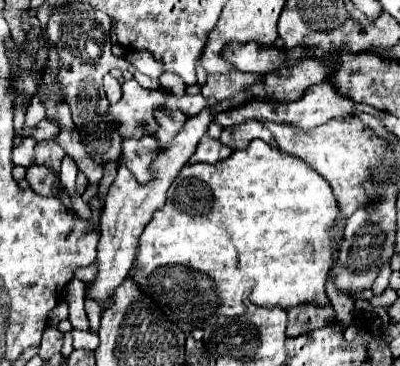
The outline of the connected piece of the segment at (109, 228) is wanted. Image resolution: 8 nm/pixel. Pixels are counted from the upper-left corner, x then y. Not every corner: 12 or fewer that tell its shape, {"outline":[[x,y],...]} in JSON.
{"outline":[[185,120],[139,184],[125,163],[101,214],[97,276],[85,292],[101,308],[129,276],[137,240],[213,122]]}

